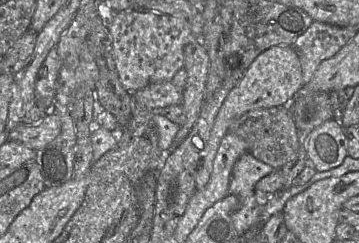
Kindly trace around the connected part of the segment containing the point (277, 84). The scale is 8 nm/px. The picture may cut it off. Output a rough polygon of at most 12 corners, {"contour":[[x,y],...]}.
{"contour":[[273,46],[250,65],[218,112],[196,172],[209,182],[234,120],[287,106],[303,86],[292,46]]}

